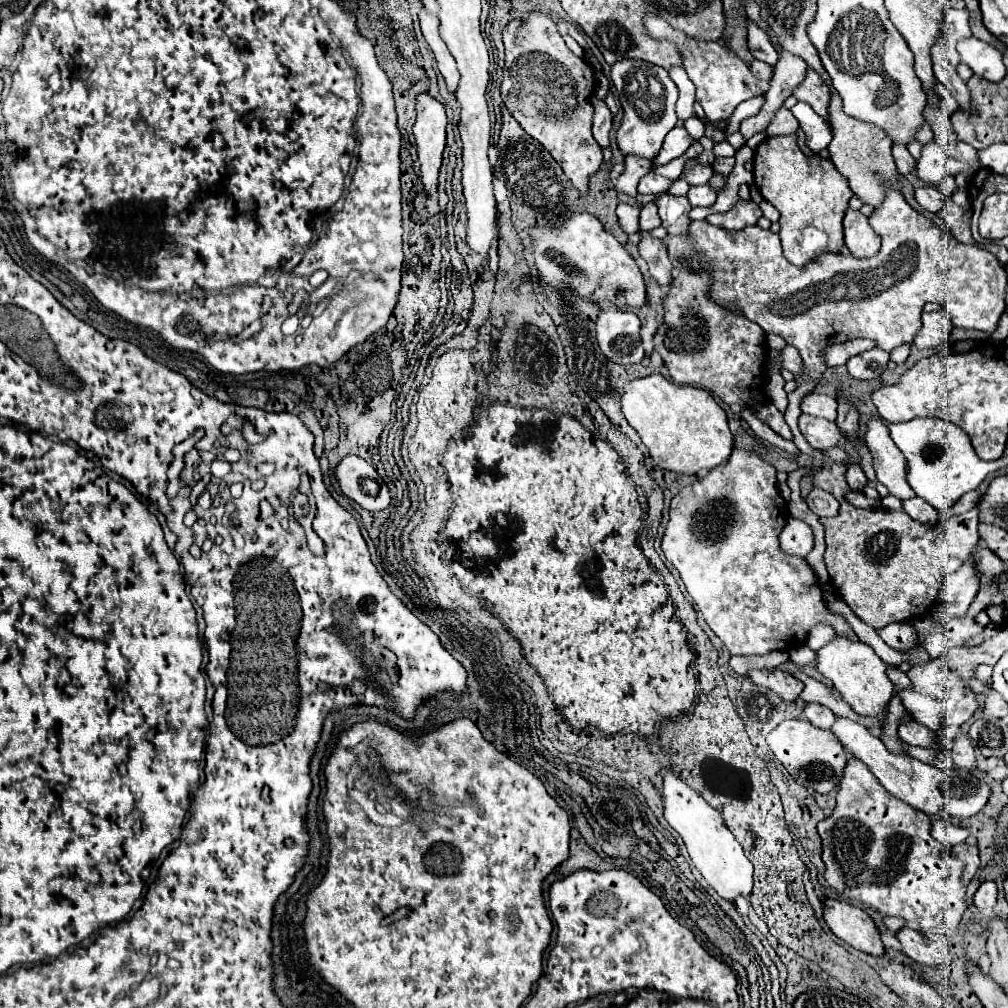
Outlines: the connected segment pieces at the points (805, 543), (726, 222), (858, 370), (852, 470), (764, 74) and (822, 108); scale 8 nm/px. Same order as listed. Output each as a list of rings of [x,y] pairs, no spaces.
[[[788,518],[786,528],[780,534],[780,546],[788,554],[806,556],[814,546],[814,536],[810,524],[800,518]]]
[[[738,200],[728,212],[710,214],[706,222],[726,228],[726,230],[742,230],[744,226],[752,226],[762,216],[762,210],[752,200]]]
[[[872,348],[868,352],[852,356],[846,362],[846,368],[848,368],[850,376],[854,376],[858,380],[870,380],[870,378],[878,378],[884,374],[888,358],[890,358],[888,352],[884,352],[880,348]]]
[[[848,464],[846,480],[848,480],[848,486],[854,492],[864,492],[864,488],[868,486],[868,480],[866,480],[866,476],[864,476],[864,472],[862,472],[862,468],[858,464]]]
[[[754,60],[754,62],[750,64],[750,70],[752,70],[752,74],[754,74],[756,78],[760,78],[760,80],[770,80],[770,76],[772,76],[772,66],[766,64],[766,62],[760,62],[760,60]]]
[[[808,68],[806,78],[796,86],[794,96],[800,102],[810,104],[816,114],[820,114],[826,122],[830,122],[828,120],[828,104],[830,104],[832,90],[830,90],[830,86],[824,82],[824,78],[820,74],[812,72],[812,68]]]

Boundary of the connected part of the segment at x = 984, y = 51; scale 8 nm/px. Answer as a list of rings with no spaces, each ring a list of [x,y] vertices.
[[[968,38],[958,42],[958,52],[962,62],[966,62],[974,70],[974,74],[990,82],[998,82],[1004,78],[1006,68],[1002,64],[1002,52],[996,50],[994,46],[978,38]]]

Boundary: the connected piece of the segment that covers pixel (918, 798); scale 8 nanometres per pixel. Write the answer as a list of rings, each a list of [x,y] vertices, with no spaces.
[[[836,716],[836,722],[832,726],[832,732],[836,740],[860,762],[868,766],[868,770],[878,778],[878,782],[896,798],[904,800],[916,810],[922,810],[928,816],[956,816],[956,818],[970,818],[978,814],[990,798],[990,784],[980,780],[978,776],[966,772],[966,770],[950,770],[942,772],[934,766],[928,766],[920,760],[908,758],[908,756],[896,756],[886,750],[882,740],[870,730],[850,718],[840,718]]]

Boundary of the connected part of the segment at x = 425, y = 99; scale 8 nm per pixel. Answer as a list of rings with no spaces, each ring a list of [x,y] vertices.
[[[422,92],[416,98],[416,122],[414,138],[418,146],[420,160],[420,178],[426,192],[434,190],[438,184],[438,170],[442,164],[442,152],[446,146],[446,110],[436,98],[428,92]]]

